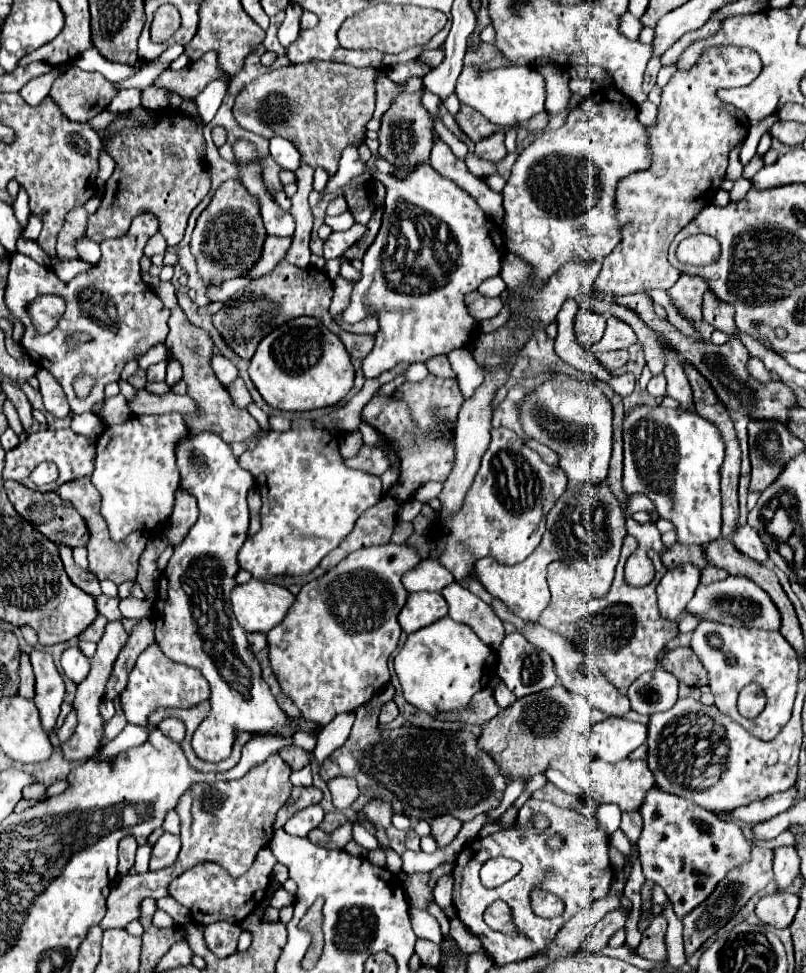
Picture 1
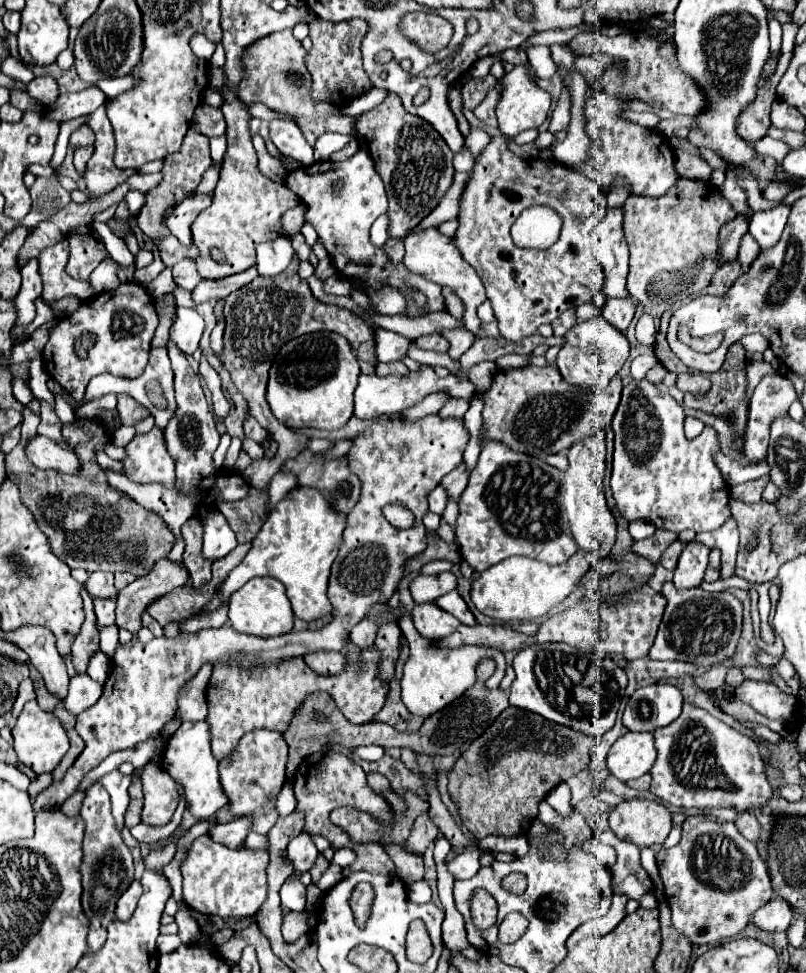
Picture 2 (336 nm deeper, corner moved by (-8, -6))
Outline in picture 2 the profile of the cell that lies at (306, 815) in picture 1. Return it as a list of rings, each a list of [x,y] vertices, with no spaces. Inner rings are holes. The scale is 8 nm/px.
[[[301,832],[299,836],[295,836],[287,846],[287,860],[291,862],[295,874],[309,870],[317,858],[317,854],[319,852],[311,840],[311,834],[307,834],[307,832]]]

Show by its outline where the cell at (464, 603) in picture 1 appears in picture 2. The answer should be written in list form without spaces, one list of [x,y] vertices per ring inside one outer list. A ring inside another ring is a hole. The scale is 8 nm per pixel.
[[[453,590],[453,592],[445,594],[445,596],[439,596],[439,598],[435,600],[435,604],[437,604],[439,608],[447,610],[449,614],[453,614],[461,624],[467,624],[467,626],[477,624],[475,616],[471,614],[469,606],[465,604],[465,600],[459,596],[459,592],[457,592],[457,590]]]

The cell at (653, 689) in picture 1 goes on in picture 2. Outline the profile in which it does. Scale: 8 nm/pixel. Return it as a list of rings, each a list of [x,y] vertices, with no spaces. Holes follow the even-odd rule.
[[[651,684],[633,692],[623,712],[623,724],[631,732],[653,732],[679,718],[683,696],[677,686]]]

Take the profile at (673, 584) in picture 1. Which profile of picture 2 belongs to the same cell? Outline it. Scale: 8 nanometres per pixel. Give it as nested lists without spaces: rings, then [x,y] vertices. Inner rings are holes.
[[[695,540],[685,546],[673,576],[673,584],[677,590],[695,588],[703,582],[703,576],[707,570],[707,556],[709,556],[709,548]]]

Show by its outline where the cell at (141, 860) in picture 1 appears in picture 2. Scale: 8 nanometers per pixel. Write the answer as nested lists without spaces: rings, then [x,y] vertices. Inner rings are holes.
[[[176,784],[177,791],[179,792],[179,804],[169,824],[163,827],[152,827],[143,823],[134,826],[130,833],[140,843],[154,844],[161,840],[169,838],[177,829],[182,820],[182,815],[185,811],[185,797],[183,788],[180,784]]]

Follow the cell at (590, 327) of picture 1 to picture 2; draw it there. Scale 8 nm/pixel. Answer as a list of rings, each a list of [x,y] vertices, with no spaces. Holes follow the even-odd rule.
[[[601,316],[575,324],[565,334],[565,338],[567,338],[567,342],[557,354],[557,368],[567,382],[579,384],[589,390],[607,386],[607,382],[621,370],[621,366],[629,358],[627,338],[623,334],[619,334],[619,330],[615,330],[609,322],[603,322]]]

